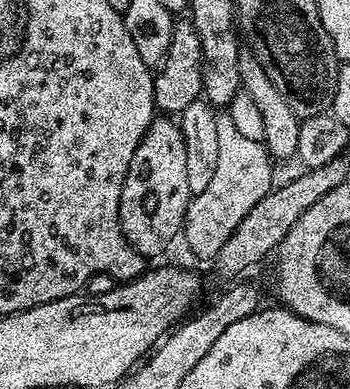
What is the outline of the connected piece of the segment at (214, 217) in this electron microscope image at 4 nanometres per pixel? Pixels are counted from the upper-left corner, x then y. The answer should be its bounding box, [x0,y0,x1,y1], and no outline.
[182,113,274,261]

